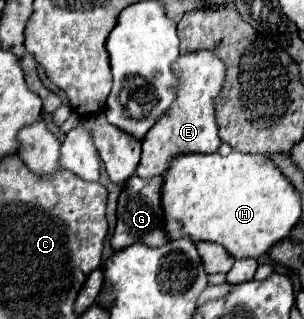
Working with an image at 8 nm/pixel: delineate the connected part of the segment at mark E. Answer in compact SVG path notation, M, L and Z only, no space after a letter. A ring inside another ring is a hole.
M195 50L181 56L177 62L179 76L179 94L175 104L169 108L165 116L149 130L143 140L143 154L137 166L139 178L153 178L163 176L169 170L169 164L175 156L181 154L213 154L221 146L219 128L217 128L217 114L215 114L215 100L219 98L225 82L225 64L217 58L211 50Z

